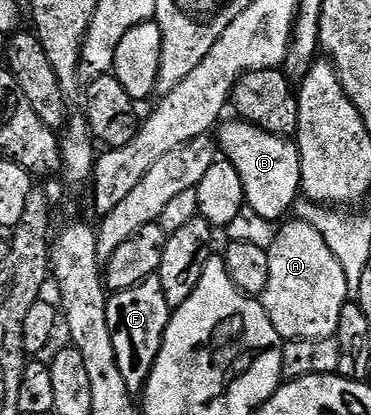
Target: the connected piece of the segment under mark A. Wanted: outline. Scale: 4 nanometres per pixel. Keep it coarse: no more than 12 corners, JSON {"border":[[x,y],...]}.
{"border":[[310,223],[267,249],[266,316],[284,340],[334,338],[346,272]]}

